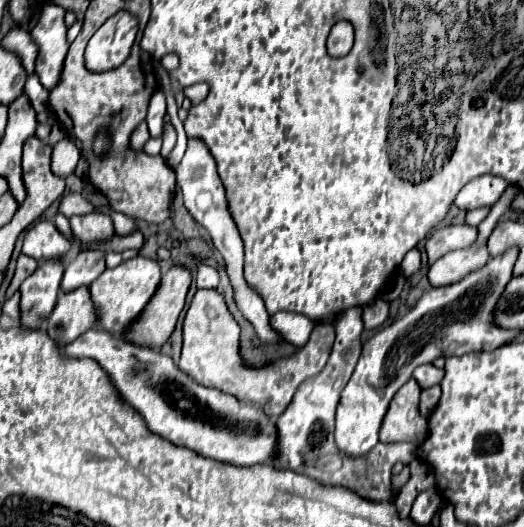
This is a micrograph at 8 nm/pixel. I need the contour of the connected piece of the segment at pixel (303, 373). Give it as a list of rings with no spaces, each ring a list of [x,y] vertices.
[[[198,289],[194,293],[190,309],[184,317],[182,333],[184,333],[184,347],[178,365],[186,375],[196,379],[196,383],[204,387],[220,389],[224,393],[234,395],[240,401],[258,403],[268,417],[282,415],[290,405],[294,393],[298,391],[300,383],[306,381],[308,377],[318,375],[324,369],[336,337],[334,325],[318,323],[314,327],[314,333],[310,335],[310,341],[296,355],[288,359],[280,359],[274,365],[264,369],[246,369],[238,355],[240,327],[230,315],[226,301],[218,289]]]

